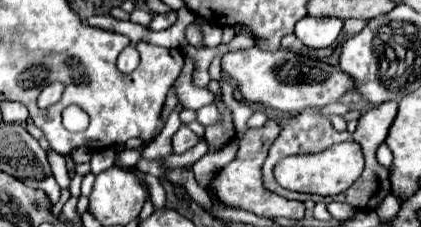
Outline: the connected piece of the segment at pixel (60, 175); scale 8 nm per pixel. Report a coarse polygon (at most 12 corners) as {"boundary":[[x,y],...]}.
{"boundary":[[51,149],[47,155],[52,173],[61,189],[69,188],[64,156]]}

